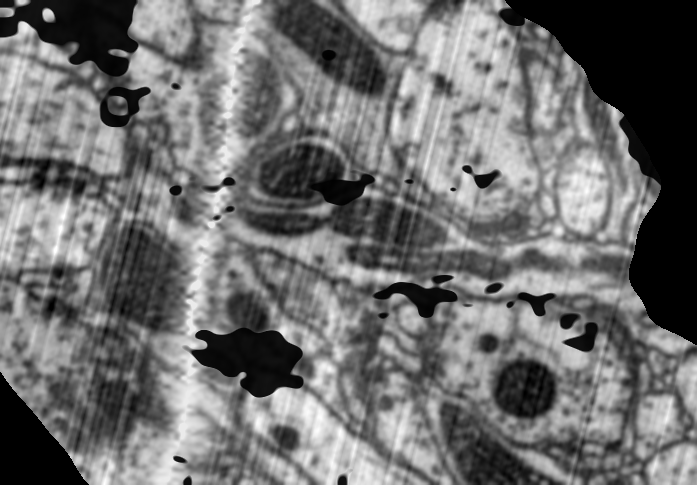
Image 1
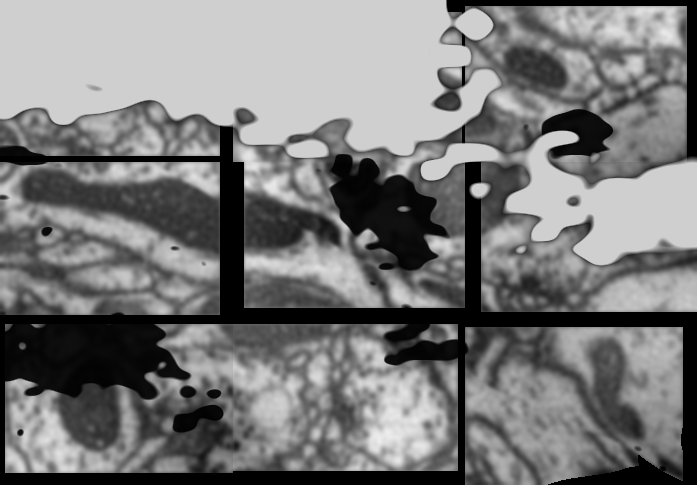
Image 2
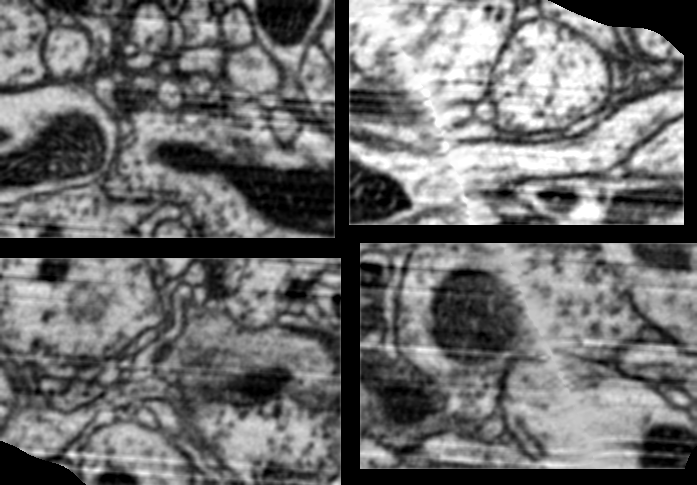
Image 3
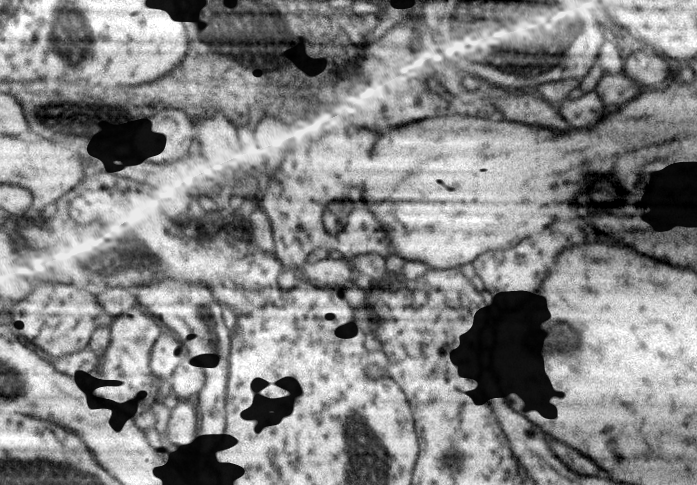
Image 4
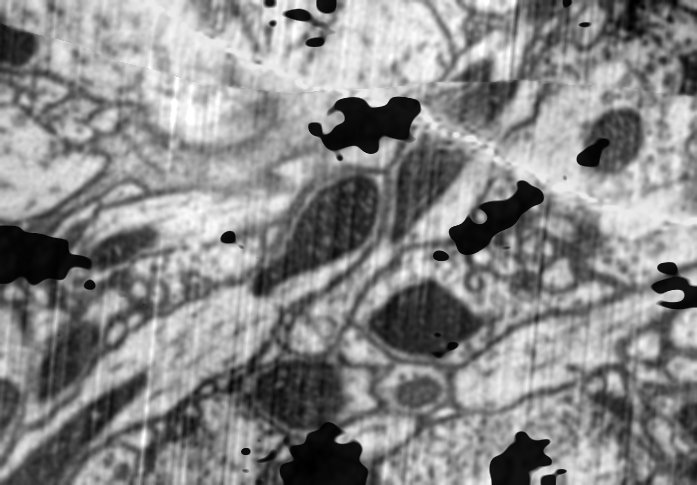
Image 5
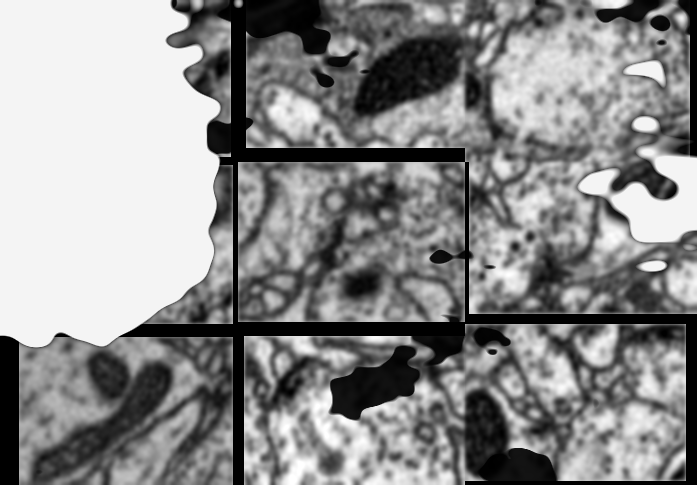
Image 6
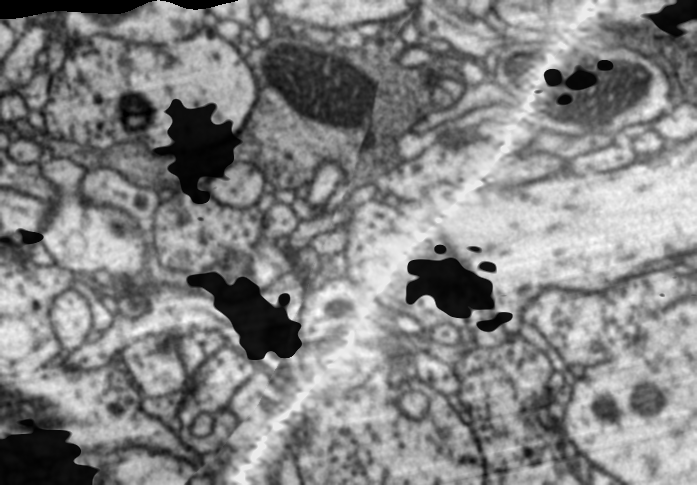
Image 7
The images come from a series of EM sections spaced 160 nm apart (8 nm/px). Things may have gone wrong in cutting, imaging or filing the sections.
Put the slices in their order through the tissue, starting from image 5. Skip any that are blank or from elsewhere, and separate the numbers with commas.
5, 1, 2, 3, 6, 7, 4

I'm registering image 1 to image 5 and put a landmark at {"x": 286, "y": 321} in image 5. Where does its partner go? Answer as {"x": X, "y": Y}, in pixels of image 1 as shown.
{"x": 176, "y": 204}

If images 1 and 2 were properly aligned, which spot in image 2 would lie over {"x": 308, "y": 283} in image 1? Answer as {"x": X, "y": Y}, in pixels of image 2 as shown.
{"x": 197, "y": 206}

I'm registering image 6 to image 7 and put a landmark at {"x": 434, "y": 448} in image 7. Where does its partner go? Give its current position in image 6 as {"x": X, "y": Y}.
{"x": 315, "y": 408}

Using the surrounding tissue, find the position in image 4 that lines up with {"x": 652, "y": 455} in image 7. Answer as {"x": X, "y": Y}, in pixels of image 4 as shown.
{"x": 577, "y": 401}

